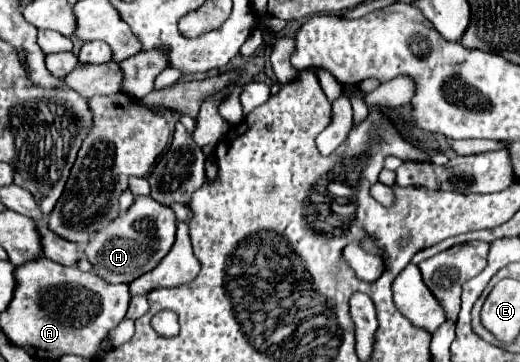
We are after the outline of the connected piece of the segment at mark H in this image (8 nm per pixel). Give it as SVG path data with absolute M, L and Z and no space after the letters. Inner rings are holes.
M137 196L127 212L121 212L109 226L103 226L87 244L85 256L93 272L111 284L133 282L141 274L153 270L175 242L175 214L169 206L155 202L151 196ZM141 222L147 226L141 228Z

